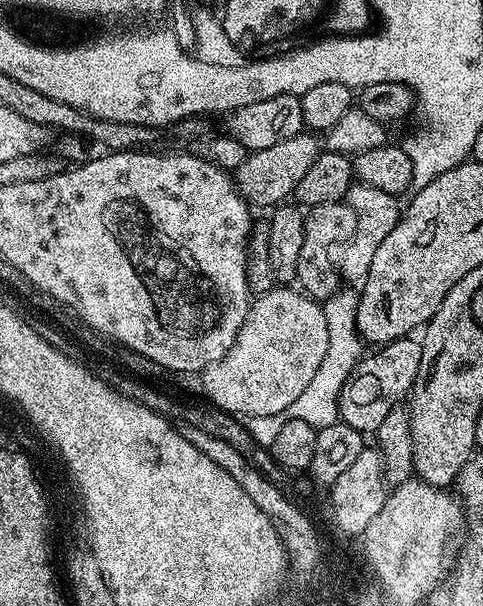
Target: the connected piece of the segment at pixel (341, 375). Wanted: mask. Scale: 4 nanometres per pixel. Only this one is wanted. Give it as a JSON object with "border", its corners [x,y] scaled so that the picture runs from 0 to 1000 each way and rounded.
{"border":[[[706,475],[692,488],[669,493],[667,503],[679,543],[675,587],[667,587],[667,601],[658,601],[658,614],[650,614],[650,627],[634,634],[625,653],[617,653],[617,660],[609,660],[609,667],[600,667],[600,673],[592,678],[594,688],[634,693],[634,700],[656,706],[692,700],[702,691],[708,634],[716,634],[725,614],[745,599],[749,589],[745,579],[749,559],[737,548],[739,480],[729,475]]]}

